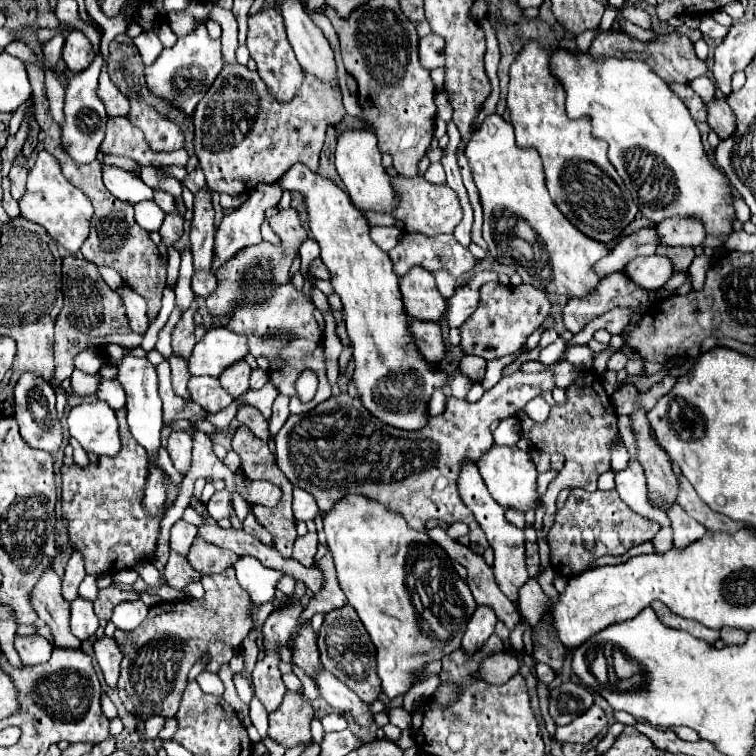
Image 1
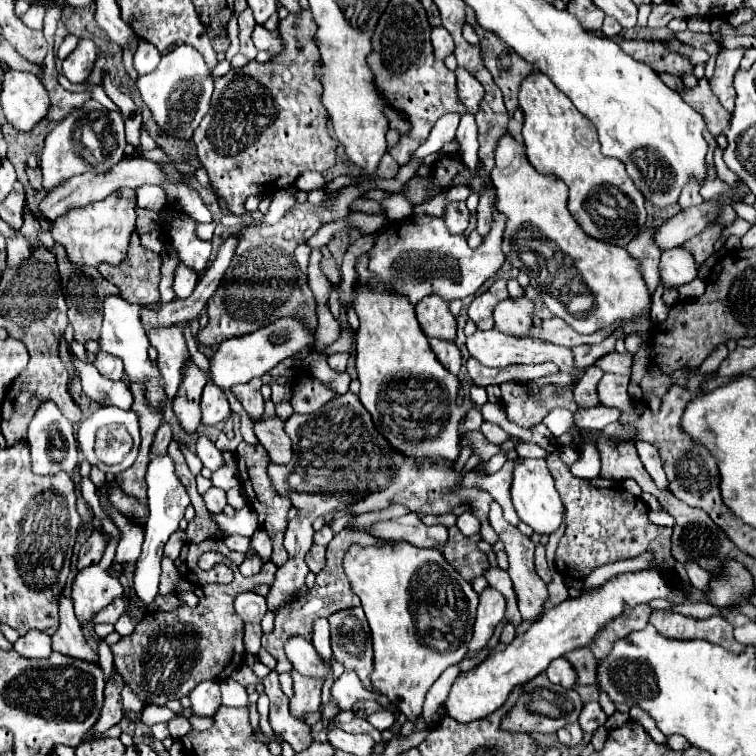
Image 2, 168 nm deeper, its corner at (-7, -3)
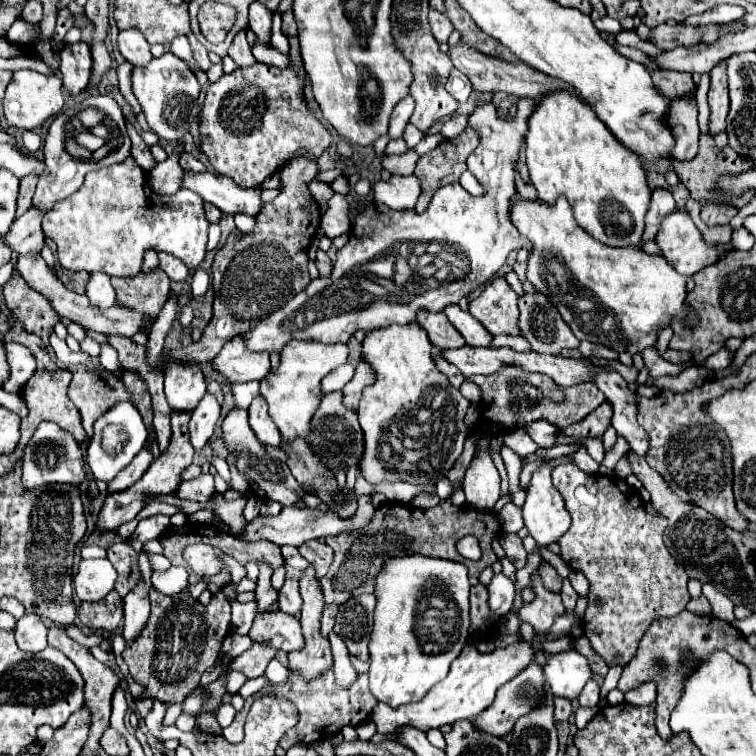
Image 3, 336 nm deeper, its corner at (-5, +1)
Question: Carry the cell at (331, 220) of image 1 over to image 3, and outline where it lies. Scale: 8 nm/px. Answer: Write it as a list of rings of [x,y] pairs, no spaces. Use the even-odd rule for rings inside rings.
[[[410,322],[408,326],[386,326],[374,328],[366,334],[362,342],[362,360],[374,370],[374,384],[366,386],[358,406],[360,426],[364,430],[366,454],[362,462],[362,476],[372,482],[410,482],[416,486],[426,486],[428,480],[440,480],[452,468],[456,458],[462,454],[464,440],[468,438],[468,428],[464,426],[464,414],[470,402],[454,388],[448,378],[436,368],[432,360],[434,346],[430,344],[426,330]]]

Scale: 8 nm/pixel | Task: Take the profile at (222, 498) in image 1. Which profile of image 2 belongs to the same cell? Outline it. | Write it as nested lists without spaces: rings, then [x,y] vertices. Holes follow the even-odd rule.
[[[210,486],[210,490],[206,494],[202,494],[202,498],[204,498],[204,504],[210,512],[222,512],[226,506],[226,492],[220,488]]]

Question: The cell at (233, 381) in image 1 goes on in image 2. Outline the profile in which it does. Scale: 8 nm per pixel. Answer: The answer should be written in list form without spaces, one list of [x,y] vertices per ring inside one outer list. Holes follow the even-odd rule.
[[[254,378],[252,382],[238,384],[232,388],[232,392],[240,398],[244,410],[250,414],[250,418],[262,418],[262,414],[264,414],[264,398],[260,394],[260,386],[262,386],[262,382],[258,378]]]

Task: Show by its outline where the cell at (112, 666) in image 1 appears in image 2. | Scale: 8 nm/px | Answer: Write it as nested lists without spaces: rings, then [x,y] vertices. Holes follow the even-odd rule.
[[[114,672],[114,682],[108,682],[104,688],[104,706],[102,706],[102,714],[98,718],[98,722],[94,724],[92,730],[92,738],[102,736],[110,726],[118,724],[122,720],[122,678],[118,672]]]

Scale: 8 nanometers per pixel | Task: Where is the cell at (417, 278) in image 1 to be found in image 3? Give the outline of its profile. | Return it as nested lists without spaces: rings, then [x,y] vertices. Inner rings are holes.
[[[418,310],[416,320],[428,332],[430,342],[440,350],[460,348],[460,346],[466,344],[464,338],[460,338],[460,332],[452,326],[452,322],[448,322],[448,316],[444,312]]]

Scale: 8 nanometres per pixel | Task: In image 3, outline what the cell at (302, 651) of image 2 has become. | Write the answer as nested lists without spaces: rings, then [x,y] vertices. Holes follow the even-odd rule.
[[[264,612],[260,614],[252,628],[250,628],[252,640],[266,640],[274,648],[284,652],[294,652],[304,648],[304,638],[300,632],[300,622],[284,612]]]

